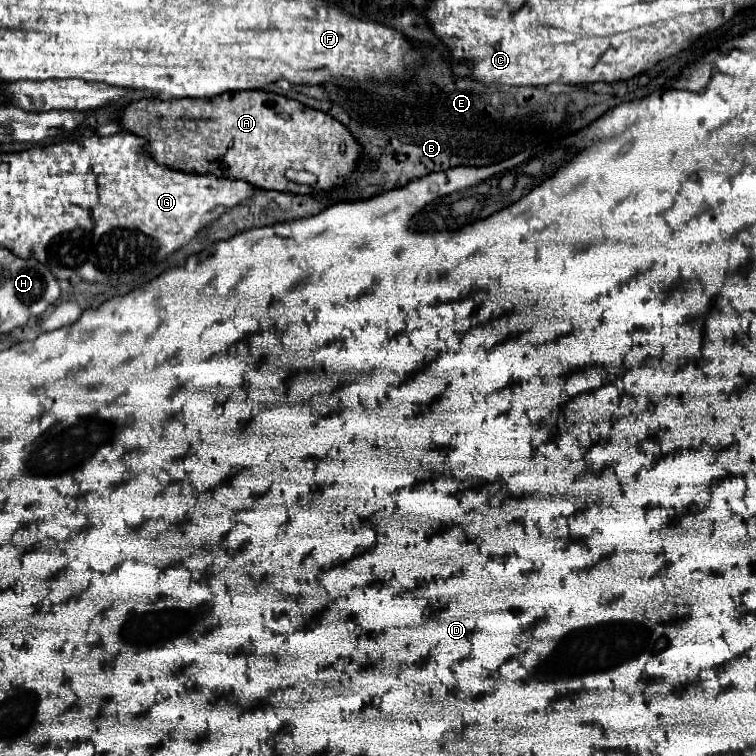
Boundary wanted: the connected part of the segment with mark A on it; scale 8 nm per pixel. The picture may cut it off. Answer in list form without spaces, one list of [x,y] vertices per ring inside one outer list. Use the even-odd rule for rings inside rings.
[[[255,90],[255,92],[227,92],[213,98],[199,98],[199,100],[161,100],[161,98],[141,98],[137,102],[131,102],[123,108],[119,116],[119,126],[123,130],[129,130],[135,136],[141,136],[147,140],[147,154],[159,162],[167,164],[175,170],[187,170],[187,172],[211,172],[221,178],[235,178],[245,180],[251,186],[267,188],[267,190],[281,190],[281,192],[305,192],[305,186],[299,186],[291,180],[287,180],[285,172],[289,168],[293,170],[307,170],[317,176],[317,190],[331,190],[335,184],[343,182],[349,172],[353,170],[353,164],[357,162],[357,156],[361,152],[357,140],[347,132],[347,128],[333,120],[325,112],[317,112],[313,108],[303,106],[297,100]]]

